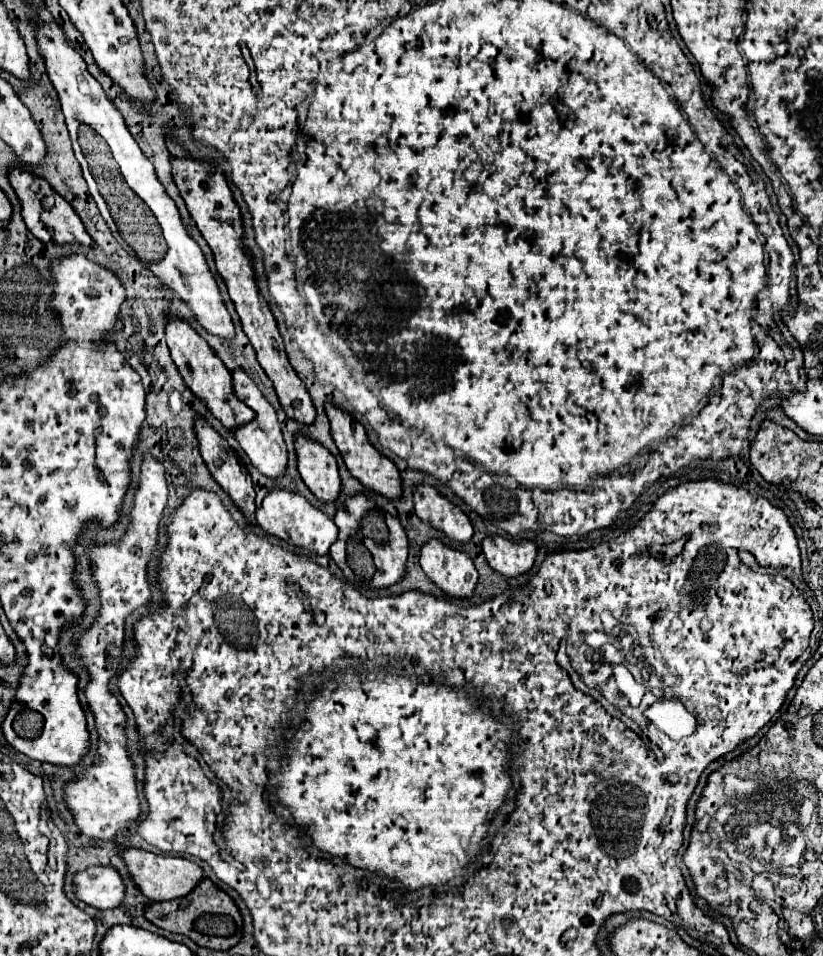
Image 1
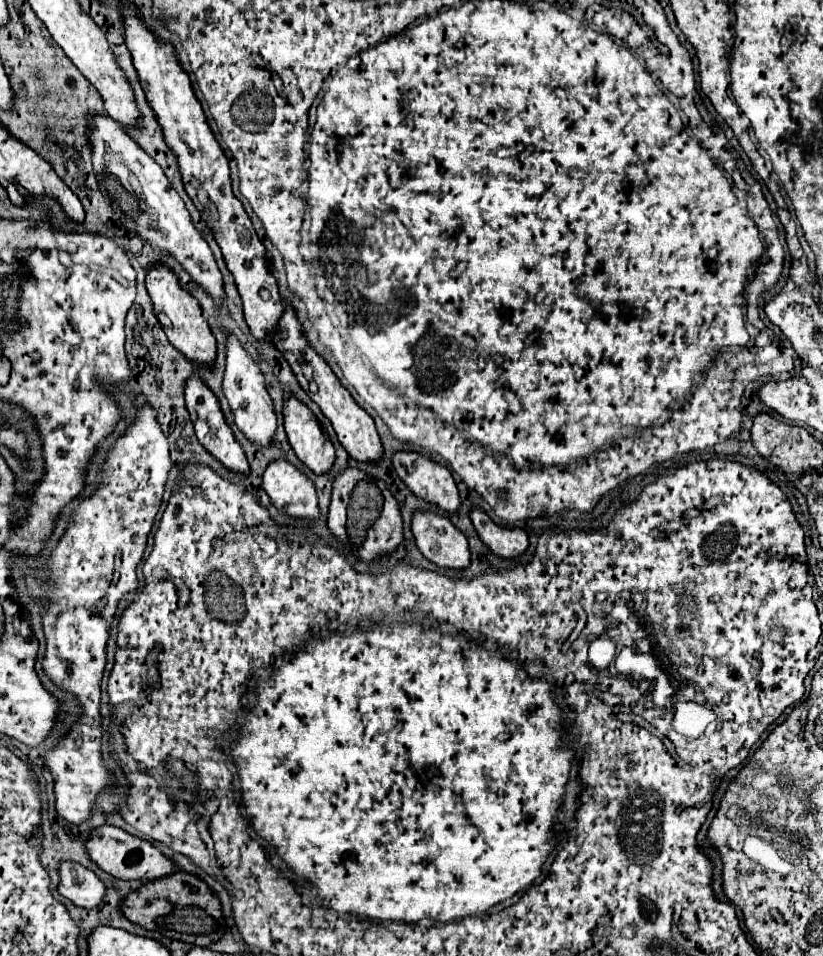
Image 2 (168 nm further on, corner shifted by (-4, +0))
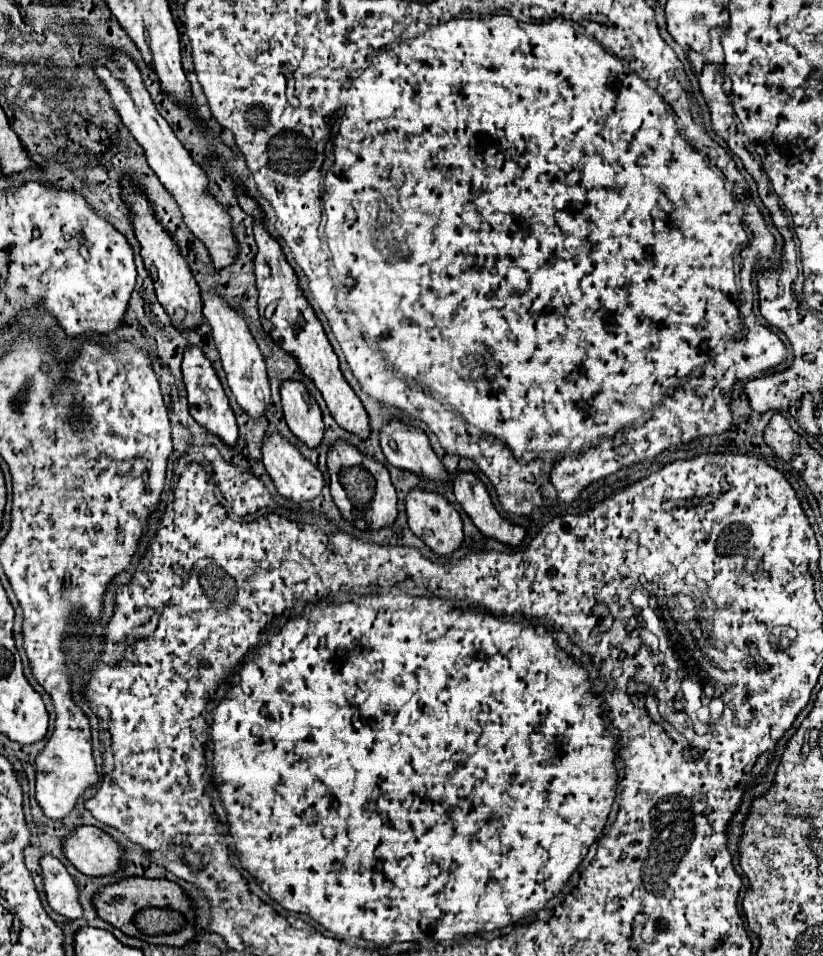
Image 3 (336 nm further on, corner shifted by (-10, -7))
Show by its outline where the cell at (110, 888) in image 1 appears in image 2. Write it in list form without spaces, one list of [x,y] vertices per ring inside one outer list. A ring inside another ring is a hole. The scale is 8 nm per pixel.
[[[62,861],[58,867],[58,873],[60,873],[58,893],[70,899],[76,907],[92,909],[104,899],[106,895],[104,883],[80,863]]]

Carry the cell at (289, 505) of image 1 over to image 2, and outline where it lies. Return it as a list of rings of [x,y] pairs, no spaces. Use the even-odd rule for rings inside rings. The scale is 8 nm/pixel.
[[[278,459],[272,461],[264,471],[264,491],[272,503],[288,515],[318,519],[318,499],[314,483],[292,463]]]

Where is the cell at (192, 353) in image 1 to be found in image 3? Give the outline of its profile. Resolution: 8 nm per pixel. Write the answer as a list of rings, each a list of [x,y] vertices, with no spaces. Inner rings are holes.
[[[124,178],[120,184],[124,186],[122,198],[126,200],[130,210],[134,212],[134,234],[136,234],[140,246],[142,246],[140,254],[142,254],[142,260],[144,260],[144,266],[146,266],[150,278],[154,280],[158,302],[164,306],[164,310],[166,310],[172,326],[176,326],[176,330],[196,330],[196,326],[204,322],[202,292],[200,292],[186,260],[182,258],[180,248],[170,238],[170,234],[156,222],[156,218],[152,214],[152,208],[148,204],[148,200],[140,194],[140,190],[134,188],[128,178]]]

